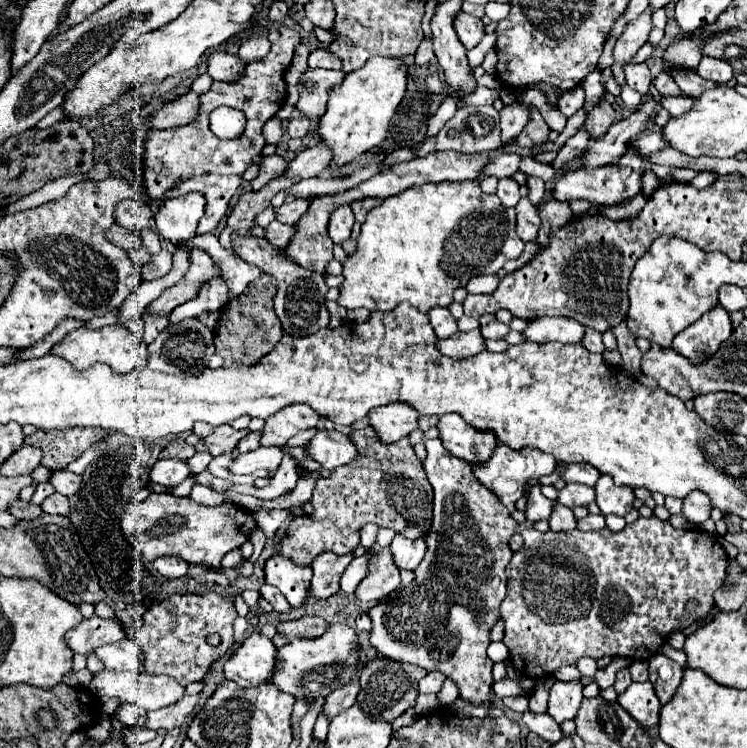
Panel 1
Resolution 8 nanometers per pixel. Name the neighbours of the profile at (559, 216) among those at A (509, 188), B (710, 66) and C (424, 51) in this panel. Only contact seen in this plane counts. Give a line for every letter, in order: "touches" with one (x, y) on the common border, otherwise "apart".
A: apart
B: apart
C: apart

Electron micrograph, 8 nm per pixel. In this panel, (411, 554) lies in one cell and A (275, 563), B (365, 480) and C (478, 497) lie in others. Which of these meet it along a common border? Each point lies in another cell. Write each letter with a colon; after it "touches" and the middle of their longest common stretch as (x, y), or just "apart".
A: apart
B: touches (409, 538)
C: touches (423, 555)

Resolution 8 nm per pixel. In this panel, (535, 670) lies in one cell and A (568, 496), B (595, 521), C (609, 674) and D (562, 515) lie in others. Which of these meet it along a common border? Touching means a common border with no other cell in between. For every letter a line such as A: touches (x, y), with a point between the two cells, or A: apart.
A: apart
B: touches (589, 530)
C: touches (623, 657)
D: touches (562, 530)

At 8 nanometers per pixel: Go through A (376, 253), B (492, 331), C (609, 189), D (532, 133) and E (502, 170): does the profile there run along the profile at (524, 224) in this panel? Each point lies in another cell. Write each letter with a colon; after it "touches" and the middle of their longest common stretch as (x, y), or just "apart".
A: touches (515, 227)
B: apart
C: apart
D: apart
E: apart

